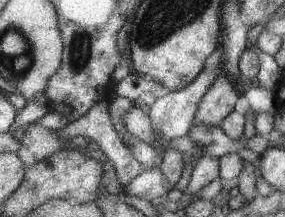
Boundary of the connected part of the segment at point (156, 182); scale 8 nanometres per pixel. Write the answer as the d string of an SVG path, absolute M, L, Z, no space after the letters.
M157 165L151 168L146 167L143 173L136 175L125 187L120 184L119 186L122 196L131 195L131 197L134 196L148 201L164 195L169 190Z

